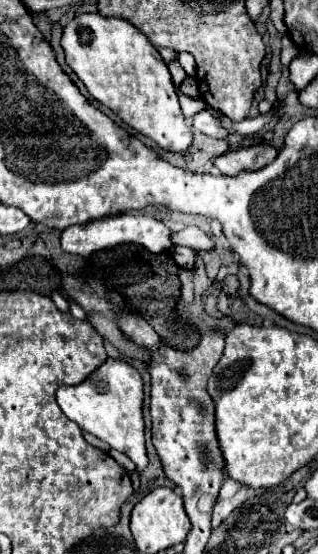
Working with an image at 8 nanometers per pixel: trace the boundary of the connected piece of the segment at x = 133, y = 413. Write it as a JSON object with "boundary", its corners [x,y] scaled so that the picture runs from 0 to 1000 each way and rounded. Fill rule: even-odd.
{"boundary":[[[336,646],[248,697],[192,697],[173,715],[204,751],[242,762],[255,776],[318,791],[349,809],[399,819],[406,830],[431,841],[431,852],[462,841],[450,791],[450,682],[431,664],[381,646]]]}

